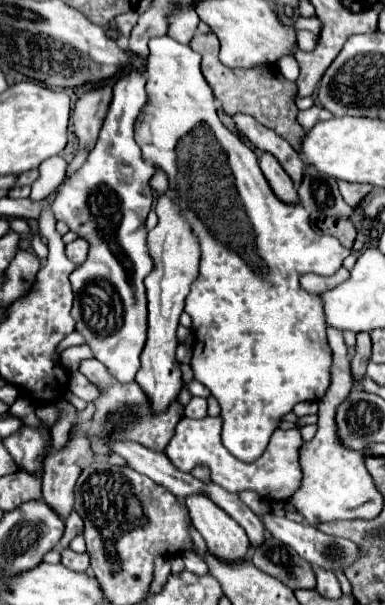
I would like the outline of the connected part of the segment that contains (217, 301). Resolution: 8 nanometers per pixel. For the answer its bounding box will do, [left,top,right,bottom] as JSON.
[136,36,350,462]

